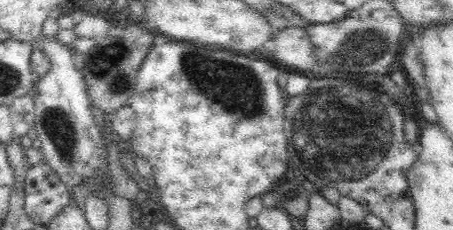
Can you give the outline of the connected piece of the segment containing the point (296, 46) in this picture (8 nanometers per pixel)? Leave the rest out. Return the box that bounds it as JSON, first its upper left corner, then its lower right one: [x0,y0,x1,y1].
[274,27,319,73]

